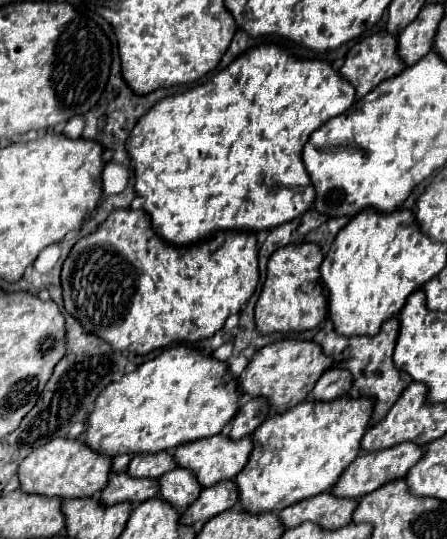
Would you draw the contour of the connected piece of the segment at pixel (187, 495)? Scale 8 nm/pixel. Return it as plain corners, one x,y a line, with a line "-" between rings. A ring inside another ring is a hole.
175,468
167,474
163,474
163,478
159,478
159,482
161,482
159,496
165,502
179,508
179,512
187,510
201,494
201,484
197,482
195,474
191,474
191,470
187,470
187,468

